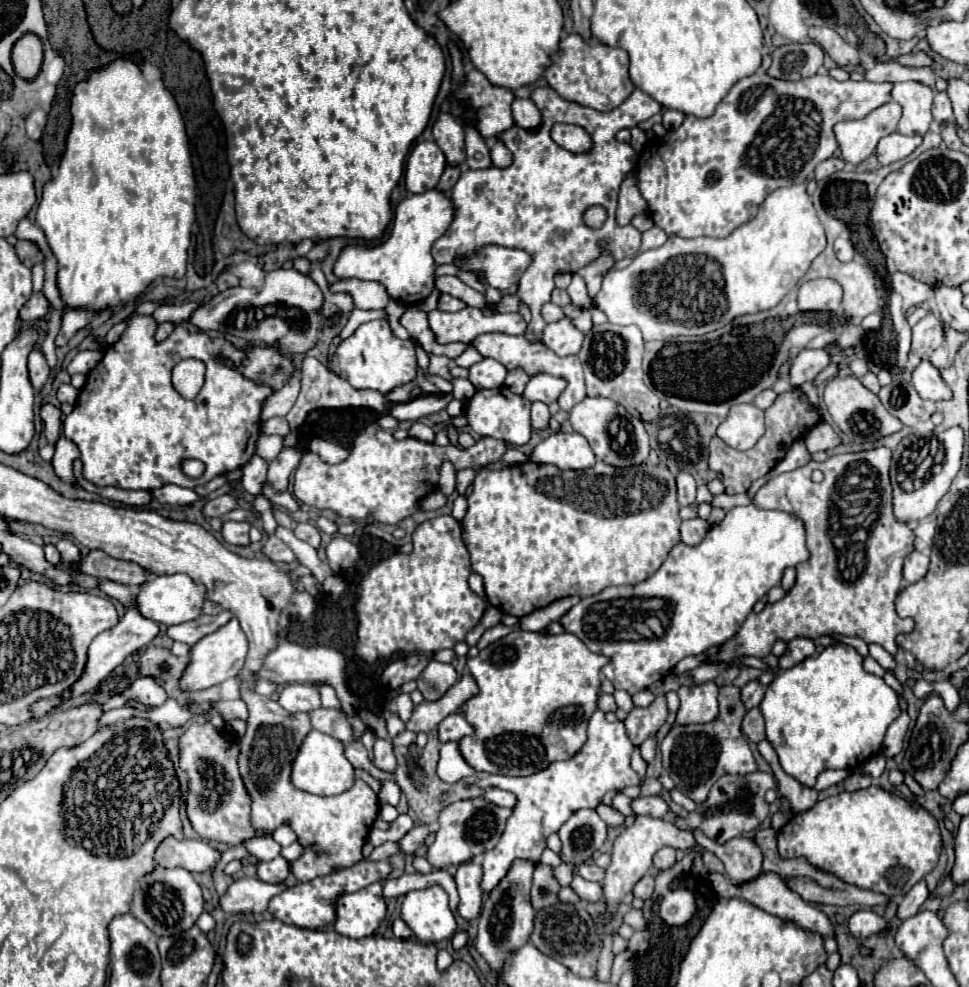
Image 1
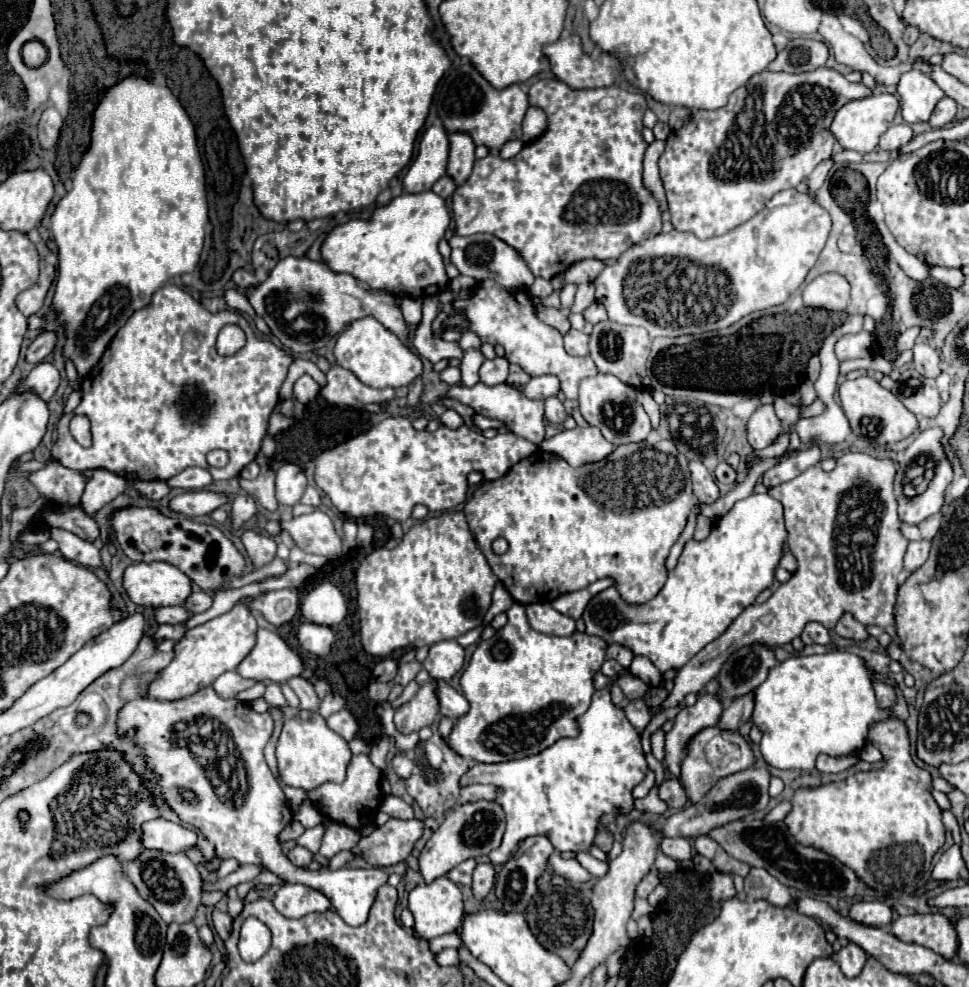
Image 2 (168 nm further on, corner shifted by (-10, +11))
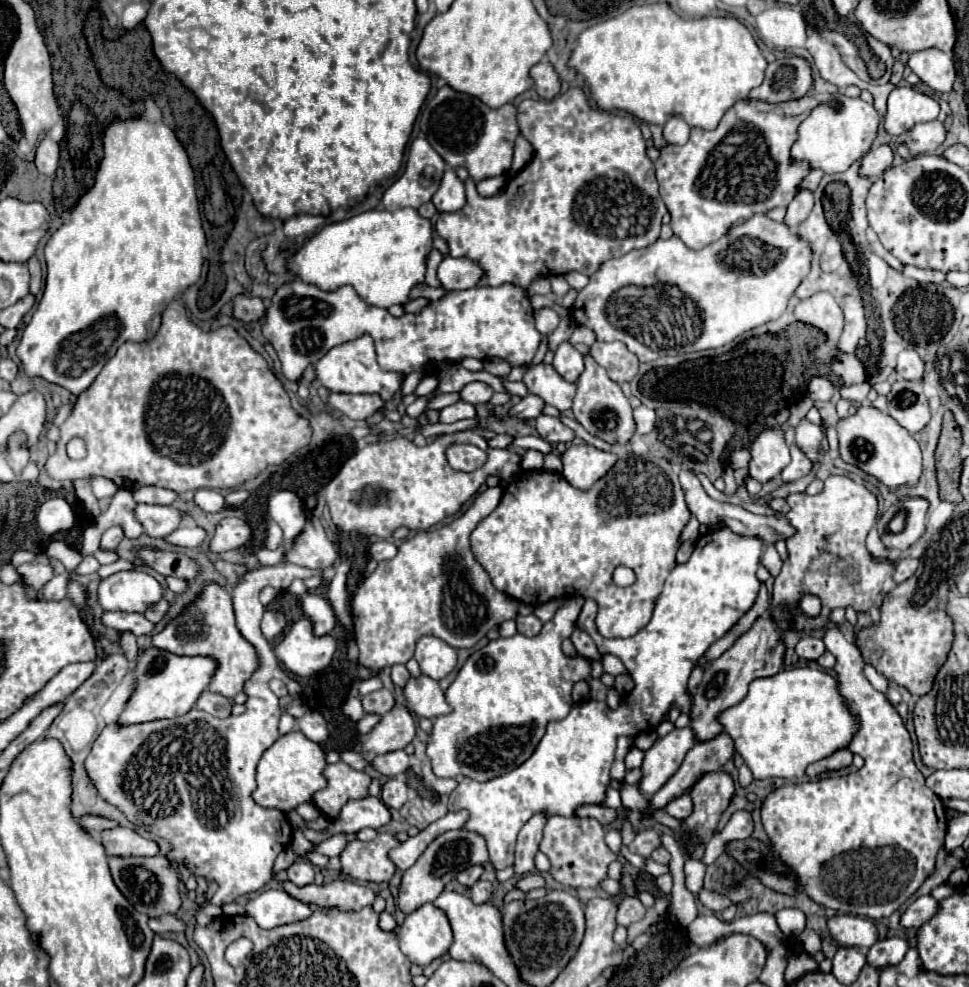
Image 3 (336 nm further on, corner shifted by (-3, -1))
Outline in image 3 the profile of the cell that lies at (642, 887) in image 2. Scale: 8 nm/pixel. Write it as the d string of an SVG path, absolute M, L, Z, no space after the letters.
M631 896L619 904L615 920L619 926L629 926L637 920L643 920L643 916L645 916L645 906L637 900L637 896Z

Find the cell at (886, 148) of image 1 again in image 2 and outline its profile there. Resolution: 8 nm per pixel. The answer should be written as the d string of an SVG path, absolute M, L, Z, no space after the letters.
M900 124L900 126L890 126L882 136L880 136L880 148L886 150L886 152L894 152L898 150L900 146L908 144L912 140L914 132L908 124Z

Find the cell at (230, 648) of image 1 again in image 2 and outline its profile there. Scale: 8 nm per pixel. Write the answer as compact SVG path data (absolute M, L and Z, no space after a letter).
M236 604L230 612L188 630L174 648L176 652L174 660L148 686L150 698L178 700L178 698L194 694L200 688L210 686L220 674L228 670L236 670L240 660L244 660L244 656L248 656L248 652L254 648L256 632L258 632L256 618L242 604Z

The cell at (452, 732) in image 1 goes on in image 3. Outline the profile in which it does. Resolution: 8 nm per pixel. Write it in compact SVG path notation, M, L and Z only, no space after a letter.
M421 674L417 678L409 676L407 684L403 686L403 696L407 700L407 706L417 716L437 718L437 716L451 712L449 704L445 702L445 694L439 688L439 682L425 674Z

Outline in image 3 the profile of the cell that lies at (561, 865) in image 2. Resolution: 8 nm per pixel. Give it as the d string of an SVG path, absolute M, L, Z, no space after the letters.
M525 874L525 876L521 876L521 878L517 880L515 886L517 886L519 890L527 892L527 890L533 890L533 888L541 888L541 886L545 886L545 880L543 880L541 874Z

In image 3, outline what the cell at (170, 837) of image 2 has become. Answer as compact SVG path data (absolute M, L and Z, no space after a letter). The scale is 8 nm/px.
M111 828L101 832L101 842L109 856L155 856L159 846L153 840L139 836L131 828Z

